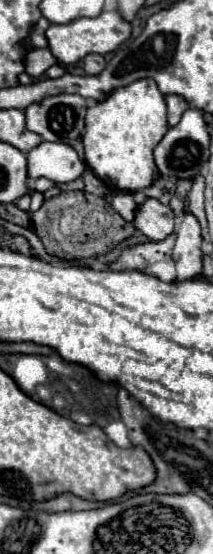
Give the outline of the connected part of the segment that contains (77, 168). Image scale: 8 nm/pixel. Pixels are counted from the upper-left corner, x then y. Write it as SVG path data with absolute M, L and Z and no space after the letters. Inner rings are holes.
M43 141L27 153L27 177L31 181L47 177L55 183L69 183L75 181L83 171L83 161L75 149L65 143Z

